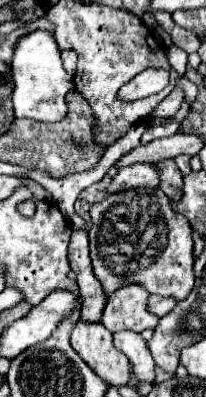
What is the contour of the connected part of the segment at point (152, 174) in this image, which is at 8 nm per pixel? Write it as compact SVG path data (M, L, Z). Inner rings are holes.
M135 163L131 167L121 167L119 173L113 177L111 185L105 189L105 195L113 195L113 191L127 191L147 187L153 189L159 183L157 169L149 163Z

